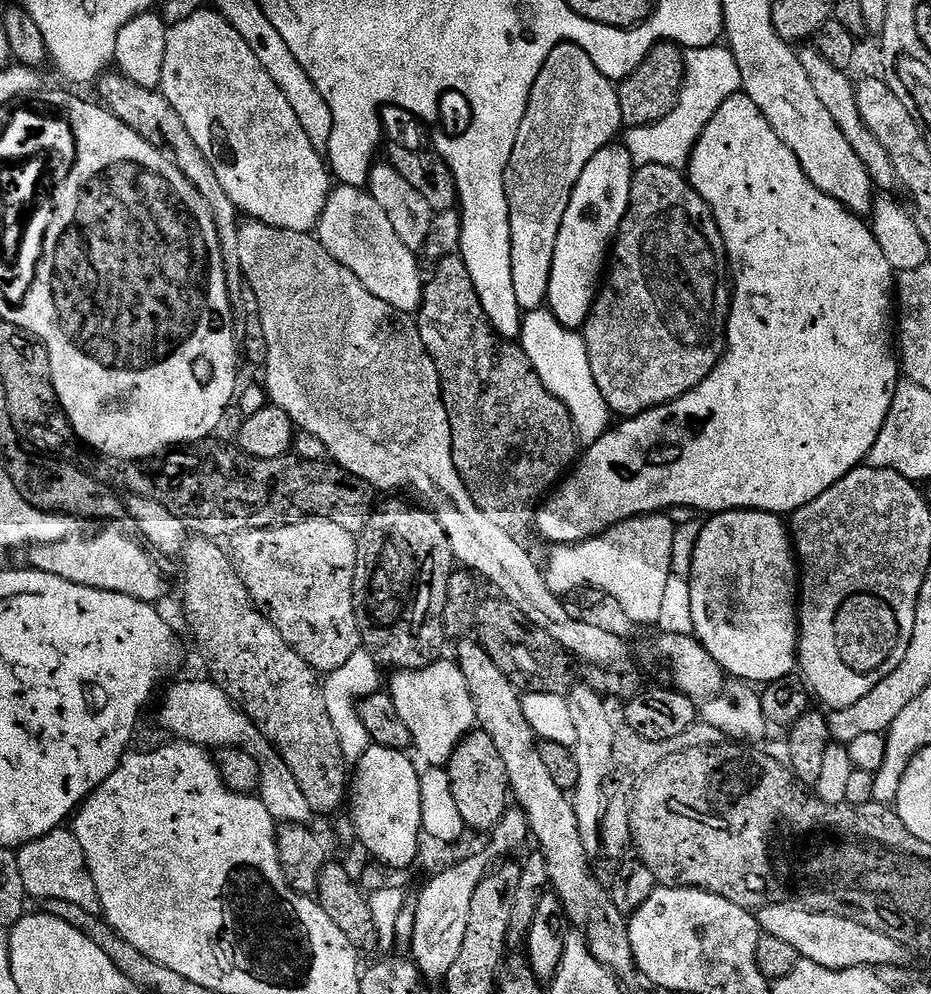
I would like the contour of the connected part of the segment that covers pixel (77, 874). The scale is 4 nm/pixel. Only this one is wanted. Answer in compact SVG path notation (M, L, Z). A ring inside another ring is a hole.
M57 830L48 833L41 840L33 840L24 845L18 852L18 868L22 870L22 882L29 897L34 901L61 900L74 902L74 906L82 906L82 910L93 914L101 911L100 895L96 889L94 878L90 874L84 851L71 831Z

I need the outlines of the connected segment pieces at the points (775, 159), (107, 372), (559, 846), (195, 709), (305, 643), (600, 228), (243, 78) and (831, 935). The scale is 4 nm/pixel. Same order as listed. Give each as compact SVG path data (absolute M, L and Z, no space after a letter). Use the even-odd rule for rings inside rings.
M743 90L726 98L726 102L718 106L714 118L710 118L706 130L702 130L694 146L686 175L692 189L703 198L706 206L710 206L718 222L724 251L728 253L728 263L734 273L734 295L730 300L726 351L714 371L697 388L682 394L682 398L643 412L641 416L625 419L617 428L616 425L609 427L602 438L587 445L588 453L579 457L570 475L559 485L560 492L553 491L539 505L534 532L549 540L549 545L580 544L623 520L648 513L663 513L673 507L696 508L700 514L737 510L777 514L797 512L802 506L814 502L814 498L826 494L830 486L834 486L843 476L867 461L890 414L890 406L902 380L898 352L894 347L894 273L890 262L886 262L886 254L882 254L882 246L878 246L871 227L845 204L830 198L830 194L820 190L810 180L802 170L794 150L790 150L790 146L780 140L774 126L766 122L762 110L754 106L752 99Z
M54 90L51 100L59 106L68 106L72 123L74 143L76 142L76 156L72 160L74 171L66 180L64 192L58 196L56 208L57 216L53 218L56 224L47 224L44 238L44 252L41 253L42 273L40 280L35 282L35 290L31 298L24 304L24 328L33 327L40 331L40 336L48 336L50 346L57 356L58 372L56 381L56 399L62 410L70 410L66 417L67 423L75 426L77 437L97 448L104 456L113 456L119 462L147 462L177 446L191 446L197 442L204 442L208 436L224 420L228 407L233 406L238 396L236 386L236 371L240 368L240 352L236 349L238 332L232 329L232 300L228 297L228 276L225 265L222 263L218 230L214 222L214 214L198 194L198 190L175 166L168 157L155 148L146 138L134 134L130 126L126 126L119 118L99 103L91 104L88 100L79 100L68 92ZM124 392L128 401L125 402L124 416L116 412L113 416L100 416L100 400L96 396L104 396L104 404L112 408L116 399Z
M464 638L459 644L460 649L457 650L455 659L472 695L477 725L483 732L490 734L490 738L494 738L494 746L498 746L498 754L502 754L511 795L520 811L526 814L531 839L540 843L537 844L538 851L546 858L551 891L562 902L565 916L588 939L588 948L594 958L602 962L602 966L606 966L620 978L625 978L632 971L635 973L638 967L632 956L628 920L625 913L616 907L609 889L605 885L604 889L588 869L590 849L582 842L574 806L569 793L560 789L549 768L542 762L541 745L536 731L530 726L530 722L526 722L521 693L510 677L502 674L502 670L494 664L494 658L486 654L479 639ZM588 895L592 895L592 905L589 908Z
M211 679L184 680L168 692L164 705L160 708L160 724L168 732L173 732L177 741L196 744L200 748L219 750L240 748L250 758L258 762L260 771L260 791L258 798L270 810L273 820L280 824L308 824L314 813L310 802L298 790L290 766L280 757L275 746L258 730L258 726L245 714L240 705L227 696Z
M317 516L313 520L299 520L297 524L287 524L281 528L263 528L262 530L250 530L249 532L241 532L239 536L231 541L230 555L232 565L236 568L238 578L242 578L242 582L246 586L246 590L251 594L252 601L256 607L268 617L268 621L278 630L278 634L282 634L282 638L286 638L286 642L293 650L300 655L317 674L329 674L345 666L350 656L362 648L360 638L360 627L358 626L358 618L354 610L354 570L356 569L356 541L357 537L351 532L342 530L342 526L338 526L338 522L330 522L323 520Z
M609 146L594 154L586 170L582 170L578 186L574 186L574 194L570 198L570 206L566 206L566 218L562 218L554 246L546 301L547 311L567 328L583 329L592 314L598 295L598 281L606 268L604 259L607 256L609 259L616 231L620 229L628 209L633 171L634 165L627 148Z
M201 10L190 14L190 18L186 18L186 22L171 25L167 31L166 56L162 65L159 91L163 92L164 97L170 102L170 106L174 106L174 110L178 110L178 114L182 114L182 122L186 122L186 130L190 130L190 135L194 137L198 150L202 150L202 154L206 154L210 166L214 166L214 174L218 174L218 182L222 182L222 186L226 189L226 194L230 194L234 206L245 217L260 220L275 228L285 228L295 232L312 232L320 223L320 215L326 206L328 196L332 193L334 180L330 175L330 168L325 157L312 145L310 138L306 138L306 130L302 130L302 122L298 122L298 114L294 114L290 102L286 102L286 94L282 94L278 82L274 82L274 78L270 78L270 74L266 74L266 66L262 66L262 62L258 62L258 58L254 54L254 50L250 50L246 38L242 38L242 34L238 34L238 30L234 30L231 22L215 10Z
M794 903L771 904L759 909L758 923L763 935L773 936L781 942L787 942L789 946L794 946L801 960L809 960L830 970L839 972L847 968L884 970L887 964L904 964L910 959L907 948L878 930L870 930L850 918L842 918L829 912L812 912Z

